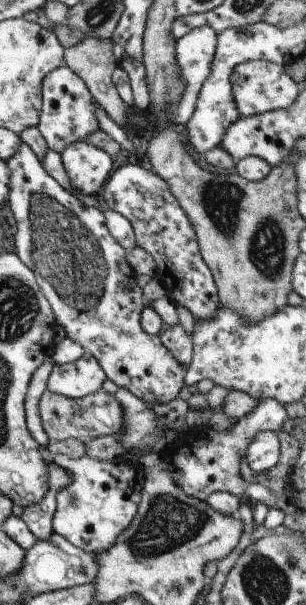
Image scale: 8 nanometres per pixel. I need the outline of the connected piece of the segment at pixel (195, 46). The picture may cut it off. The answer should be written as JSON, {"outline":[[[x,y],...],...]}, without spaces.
{"outline":[[[197,27],[188,32],[185,36],[176,39],[175,58],[177,66],[180,66],[179,77],[184,82],[184,93],[182,100],[179,101],[170,112],[170,122],[172,124],[186,124],[194,113],[196,100],[201,90],[202,84],[208,78],[211,72],[212,60],[216,53],[216,44],[218,42],[218,33],[211,27]]]}

